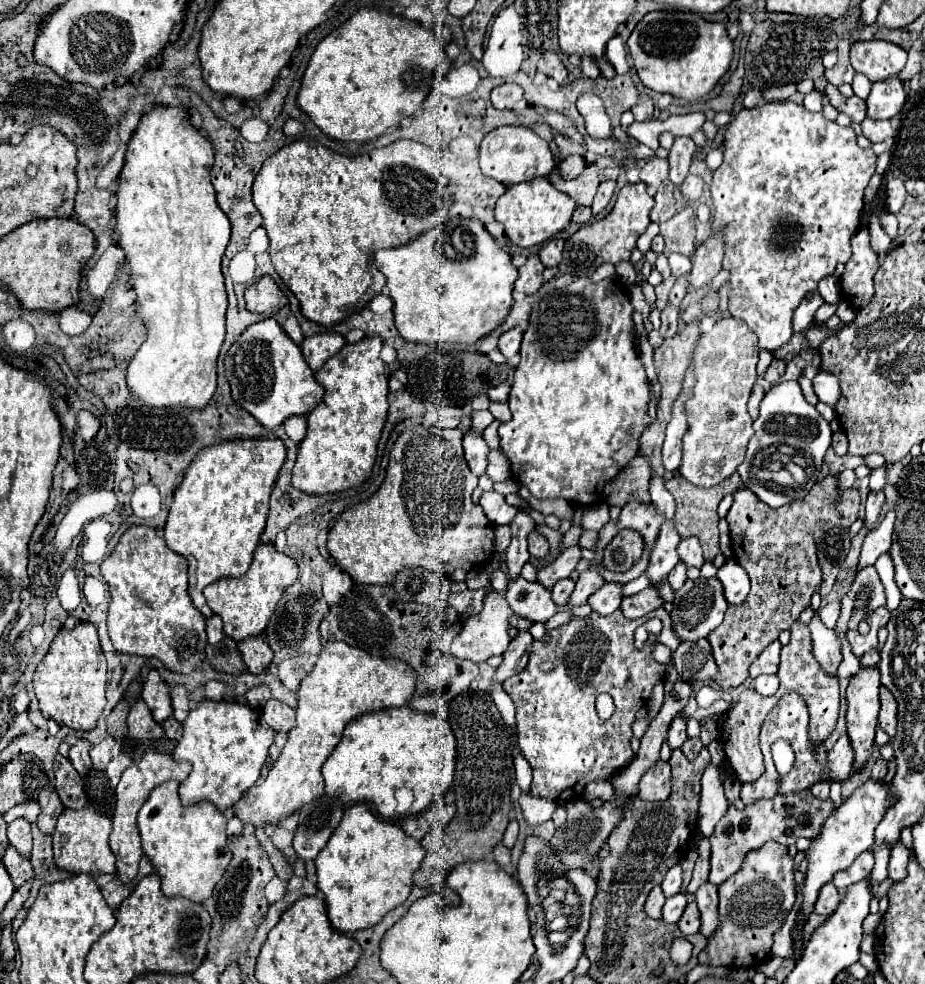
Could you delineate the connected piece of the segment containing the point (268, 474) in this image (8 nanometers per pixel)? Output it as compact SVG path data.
M252 438L252 440L222 442L212 448L200 450L200 456L196 456L196 460L192 460L192 464L188 466L188 472L184 474L182 484L178 486L178 490L174 494L174 502L170 504L170 514L168 514L168 520L164 526L164 540L170 550L182 554L190 564L188 592L190 592L194 606L206 618L206 632L208 632L210 644L218 644L224 634L222 618L210 610L210 606L206 604L206 598L202 598L202 590L204 590L204 586L212 584L218 578L226 578L226 576L236 578L236 576L242 576L250 568L254 548L260 542L260 534L266 526L270 492L276 484L276 478L278 478L278 472L280 472L284 460L286 460L286 446L278 438L276 440Z

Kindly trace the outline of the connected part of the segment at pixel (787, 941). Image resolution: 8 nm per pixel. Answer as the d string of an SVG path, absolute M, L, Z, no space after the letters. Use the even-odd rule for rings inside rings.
M799 870L795 871L795 882L796 882L796 902L794 903L794 908L790 911L790 914L786 917L786 922L784 926L774 934L774 946L772 946L772 954L774 956L782 956L782 958L791 958L794 961L799 961L801 955L797 954L795 950L791 947L793 946L792 936L790 936L790 930L792 930L795 920L796 912L800 907L800 902L802 901L802 895L800 894L800 888L802 882L804 881L804 873L800 873Z

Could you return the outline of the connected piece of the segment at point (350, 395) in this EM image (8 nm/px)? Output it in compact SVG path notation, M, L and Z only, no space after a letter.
M366 336L356 344L346 344L336 356L326 360L324 366L314 374L318 384L322 384L326 390L322 400L324 406L316 406L306 416L308 432L300 444L298 460L292 470L294 488L306 494L326 494L326 492L340 492L358 486L368 478L374 466L376 446L388 412L388 374L386 374L386 364L380 360L380 350L382 350L382 338Z

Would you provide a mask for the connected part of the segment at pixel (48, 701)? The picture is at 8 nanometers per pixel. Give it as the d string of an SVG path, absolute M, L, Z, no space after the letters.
M80 622L72 630L62 628L34 672L34 692L40 702L40 712L74 730L92 730L106 704L104 690L106 658L100 648L96 626Z

